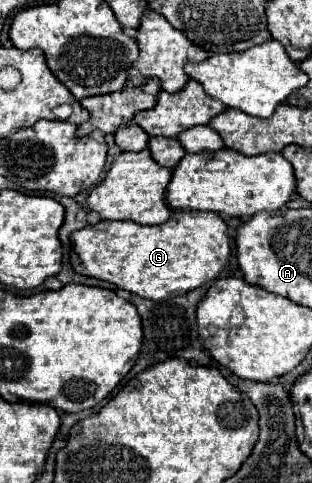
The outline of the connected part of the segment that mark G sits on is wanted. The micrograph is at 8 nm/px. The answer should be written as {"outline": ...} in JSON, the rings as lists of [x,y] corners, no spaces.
{"outline":[[[173,212],[167,222],[157,226],[101,220],[95,226],[73,232],[71,240],[79,258],[79,266],[75,268],[79,274],[111,282],[149,300],[181,296],[213,282],[231,256],[227,224],[213,212]]]}

